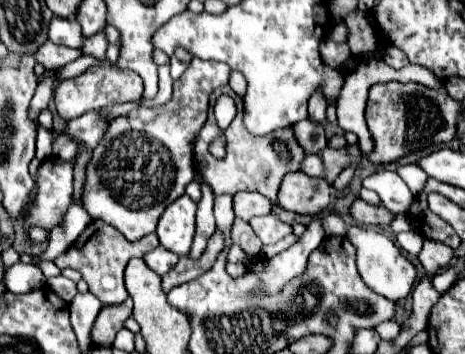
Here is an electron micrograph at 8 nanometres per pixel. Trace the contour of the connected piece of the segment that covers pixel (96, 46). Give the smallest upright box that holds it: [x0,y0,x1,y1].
[83,32,107,58]

